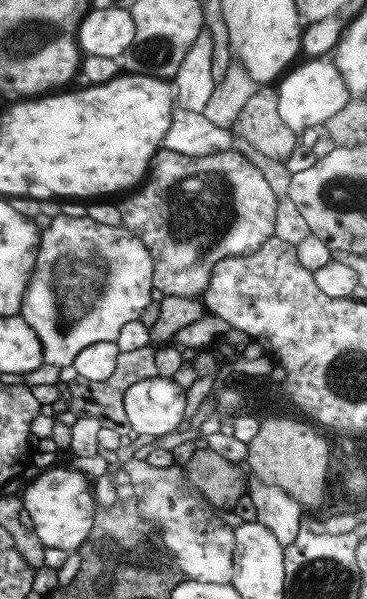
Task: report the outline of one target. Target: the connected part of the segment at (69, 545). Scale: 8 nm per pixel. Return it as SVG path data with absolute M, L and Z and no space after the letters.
M53 463L48 468L44 468L41 473L36 475L32 482L29 481L22 486L19 496L23 509L29 513L33 532L38 536L43 547L61 549L65 552L75 552L92 529L95 514L95 499L88 493L88 483L86 483L86 479L84 478L84 472L69 471L68 468L65 468L67 463Z

